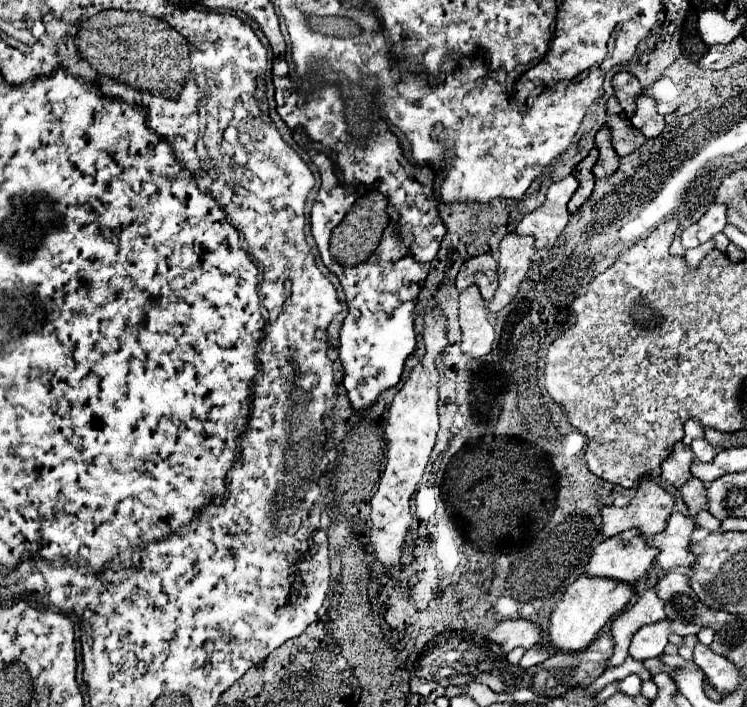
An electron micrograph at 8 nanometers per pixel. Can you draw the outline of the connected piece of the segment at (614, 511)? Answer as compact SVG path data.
M644 478L632 502L624 508L606 506L602 508L602 534L604 538L612 538L624 530L638 528L640 536L650 538L664 530L666 518L670 516L674 506L672 494L660 488L652 478Z

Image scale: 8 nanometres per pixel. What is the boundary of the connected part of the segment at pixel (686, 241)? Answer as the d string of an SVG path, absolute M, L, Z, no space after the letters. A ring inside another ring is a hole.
M692 224L692 226L688 226L688 228L680 234L684 248L696 248L696 246L700 244L698 238L696 238L696 232L698 232L698 228L696 228L696 224Z

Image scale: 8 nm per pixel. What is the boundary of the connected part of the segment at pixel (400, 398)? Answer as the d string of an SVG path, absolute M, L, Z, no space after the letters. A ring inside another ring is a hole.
M428 312L424 316L424 322L426 322L426 332L424 332L426 356L408 374L406 384L398 390L390 406L388 424L386 424L386 440L388 440L386 470L382 472L378 490L372 498L372 512L370 512L372 520L370 520L368 540L386 576L390 576L390 568L400 566L402 562L400 560L402 548L406 542L406 534L412 526L410 500L418 490L418 484L426 470L430 452L436 442L436 432L438 432L438 392L436 392L438 370L434 366L434 360L442 352L442 348L448 344L448 340L446 340L446 330L442 326L440 316L436 316L434 312Z

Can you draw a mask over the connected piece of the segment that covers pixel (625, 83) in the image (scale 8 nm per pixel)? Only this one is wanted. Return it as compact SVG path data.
M618 72L612 80L612 86L614 86L614 94L620 102L620 106L624 108L626 116L630 118L634 114L634 104L636 104L636 98L642 94L642 88L640 88L640 82L628 74L628 72Z

